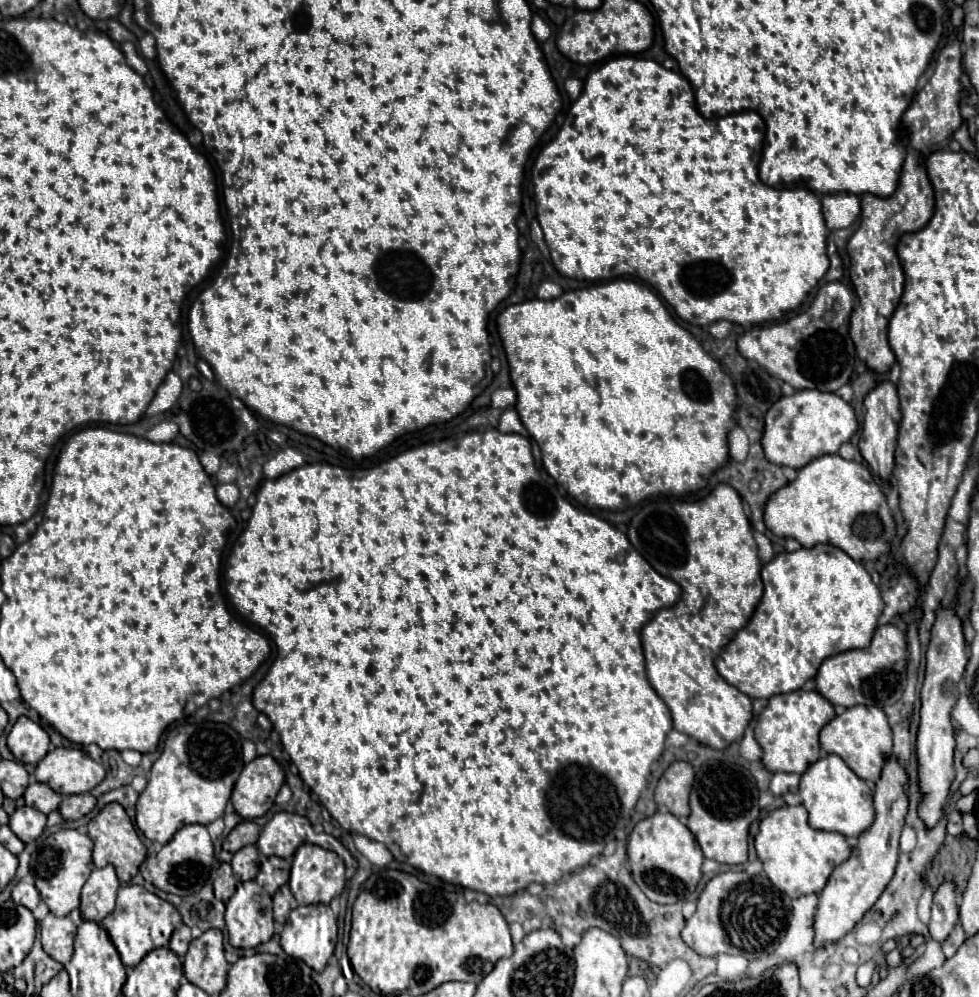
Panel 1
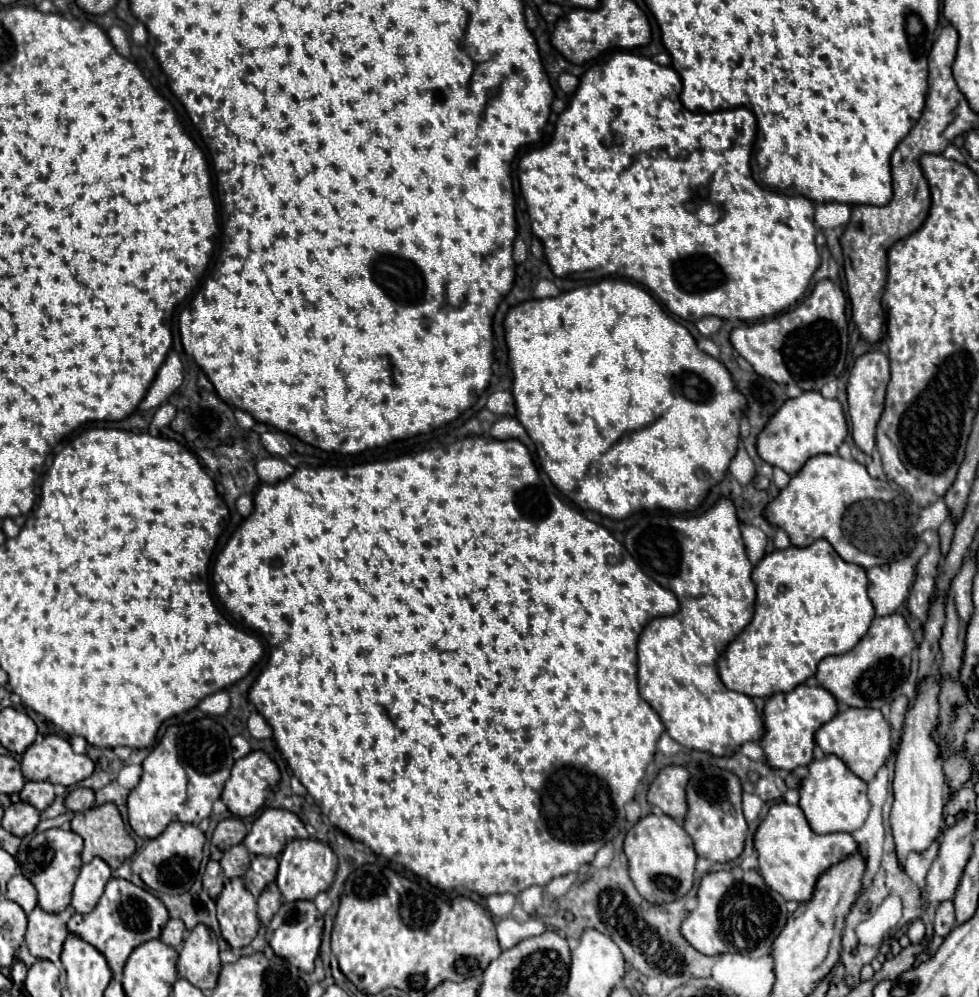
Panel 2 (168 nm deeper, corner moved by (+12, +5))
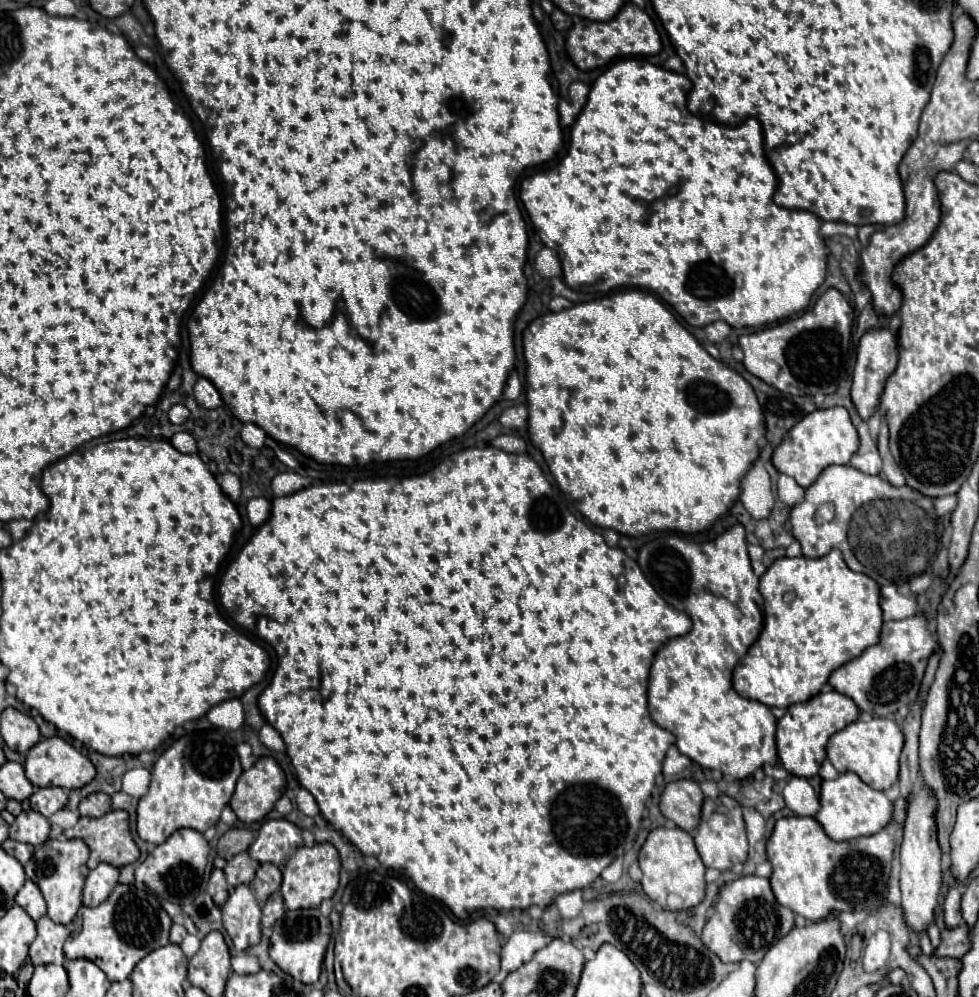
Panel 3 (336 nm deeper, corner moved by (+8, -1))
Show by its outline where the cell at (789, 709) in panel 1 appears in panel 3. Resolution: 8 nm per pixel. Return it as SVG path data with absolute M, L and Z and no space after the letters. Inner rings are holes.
M838 691L818 693L804 703L790 705L786 709L786 715L778 719L778 729L776 729L776 747L782 767L798 777L806 777L806 779L814 777L826 757L826 743L830 735L844 729L848 723L856 721L858 713L860 711L856 703Z

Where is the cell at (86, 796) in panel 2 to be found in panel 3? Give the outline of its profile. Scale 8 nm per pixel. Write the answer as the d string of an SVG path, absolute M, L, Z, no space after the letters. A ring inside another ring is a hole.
M92 793L80 801L78 811L84 817L102 817L110 811L110 797L106 793Z

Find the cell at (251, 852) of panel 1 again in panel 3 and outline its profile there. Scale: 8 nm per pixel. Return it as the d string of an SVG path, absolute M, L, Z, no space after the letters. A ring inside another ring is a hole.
M238 853L234 859L226 863L224 875L230 885L240 885L240 883L248 885L254 879L254 861L250 859L248 853Z

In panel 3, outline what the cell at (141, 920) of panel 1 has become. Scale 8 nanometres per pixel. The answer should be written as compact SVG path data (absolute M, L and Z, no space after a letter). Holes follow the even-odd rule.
M116 885L110 897L98 907L80 909L80 931L74 933L66 945L64 955L68 959L94 961L110 981L124 981L130 977L134 965L158 947L168 945L170 917L152 893L140 891L130 885Z

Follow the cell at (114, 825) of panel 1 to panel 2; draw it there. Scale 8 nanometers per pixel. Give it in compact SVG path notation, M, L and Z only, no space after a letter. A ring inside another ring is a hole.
M104 803L98 807L92 807L84 813L76 813L72 819L72 831L78 833L84 839L84 851L82 851L82 861L90 863L94 857L104 859L112 869L118 869L136 849L134 839L128 835L124 821L120 817L120 811L114 803Z

